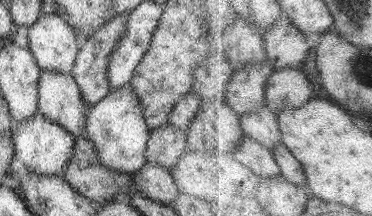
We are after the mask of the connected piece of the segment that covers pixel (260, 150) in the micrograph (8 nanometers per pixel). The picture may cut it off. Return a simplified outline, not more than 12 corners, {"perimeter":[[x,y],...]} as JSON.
{"perimeter":[[249,134],[233,154],[262,178],[283,174],[273,149]]}

